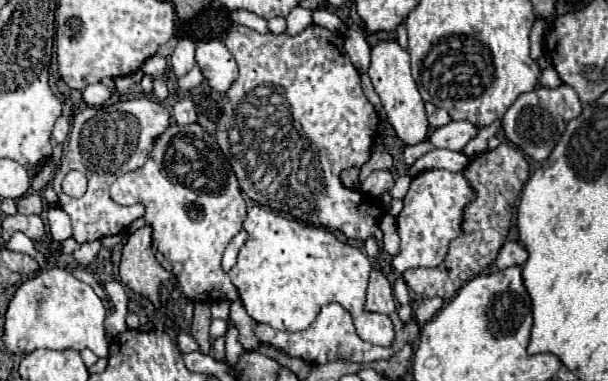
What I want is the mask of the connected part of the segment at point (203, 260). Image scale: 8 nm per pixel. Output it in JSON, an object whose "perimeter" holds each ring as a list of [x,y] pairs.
{"perimeter":[[[199,124],[169,126],[155,142],[155,148],[141,170],[133,174],[123,174],[111,186],[111,198],[117,204],[137,204],[143,202],[147,212],[145,220],[153,226],[153,244],[155,248],[171,262],[173,274],[177,276],[185,296],[189,300],[201,302],[215,302],[217,298],[227,296],[229,300],[239,300],[239,292],[233,286],[231,278],[221,270],[221,254],[229,244],[229,238],[241,230],[245,220],[245,200],[235,178],[235,172],[229,160],[221,154],[217,140],[207,134]]]}

